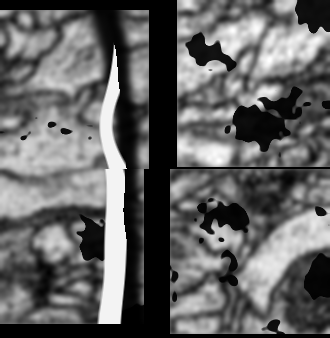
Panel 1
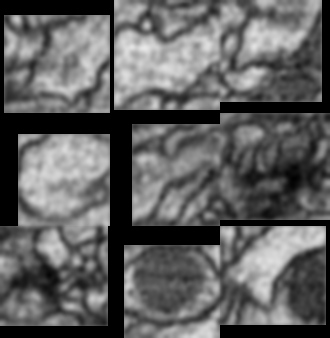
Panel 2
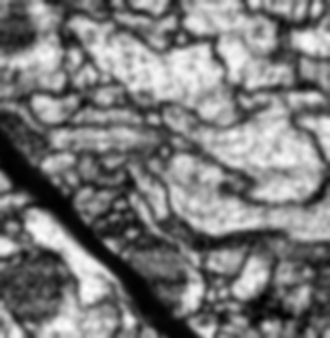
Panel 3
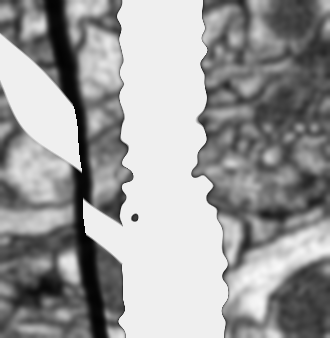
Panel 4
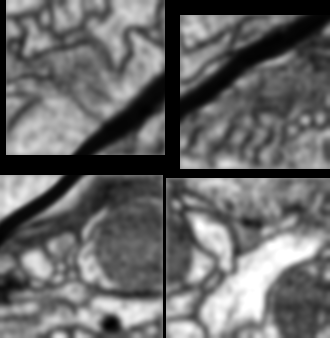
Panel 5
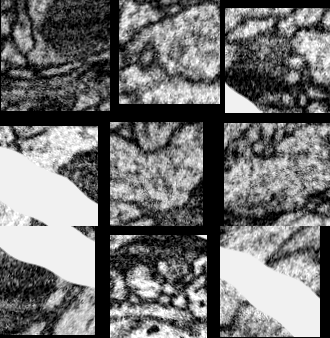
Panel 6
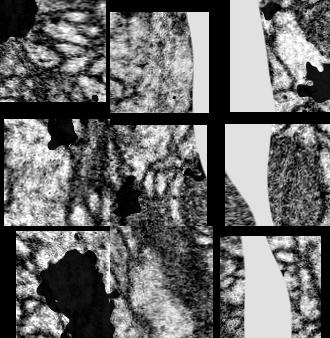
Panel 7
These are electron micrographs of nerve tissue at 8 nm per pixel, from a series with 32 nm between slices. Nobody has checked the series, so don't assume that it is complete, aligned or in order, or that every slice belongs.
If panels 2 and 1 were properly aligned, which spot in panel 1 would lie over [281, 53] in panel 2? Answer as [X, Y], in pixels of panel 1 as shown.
[294, 65]

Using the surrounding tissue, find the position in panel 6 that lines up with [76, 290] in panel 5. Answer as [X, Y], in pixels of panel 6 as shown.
[184, 318]

